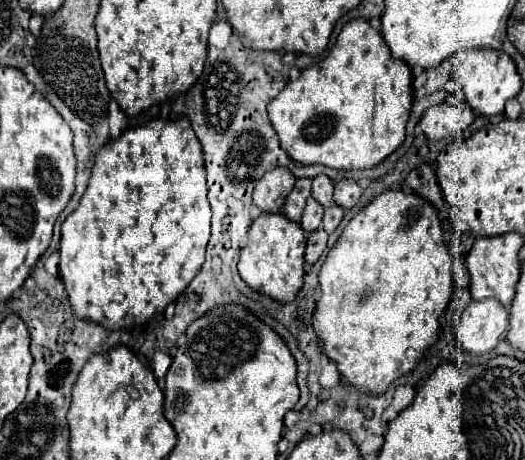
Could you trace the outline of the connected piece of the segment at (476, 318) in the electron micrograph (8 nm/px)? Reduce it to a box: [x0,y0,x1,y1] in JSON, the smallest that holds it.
[455,298,509,354]

